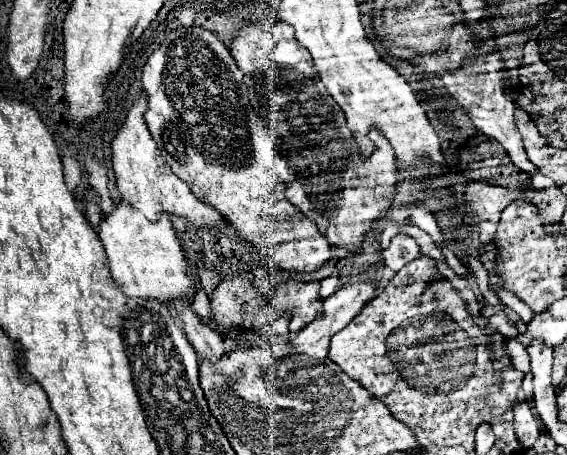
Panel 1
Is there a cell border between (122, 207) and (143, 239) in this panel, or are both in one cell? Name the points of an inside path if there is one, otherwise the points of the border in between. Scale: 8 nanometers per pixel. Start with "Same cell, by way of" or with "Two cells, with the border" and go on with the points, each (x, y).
Same cell, by way of (140, 237)

